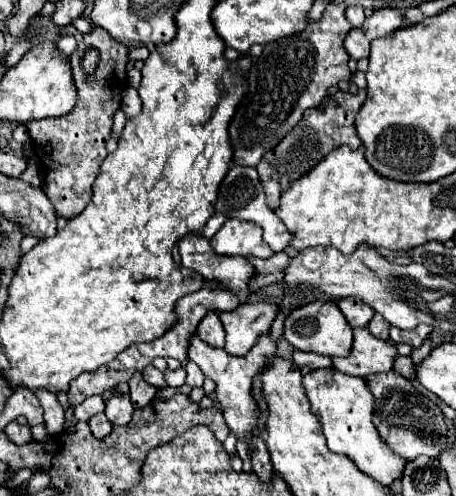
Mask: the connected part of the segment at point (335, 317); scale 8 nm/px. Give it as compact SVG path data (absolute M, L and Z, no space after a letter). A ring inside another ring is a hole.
M316 300L294 308L284 320L284 338L304 352L314 352L322 356L348 356L352 348L352 328L340 312L338 304L332 300Z

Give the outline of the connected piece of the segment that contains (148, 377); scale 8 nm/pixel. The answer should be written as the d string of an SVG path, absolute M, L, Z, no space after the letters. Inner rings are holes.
M148 364L148 368L144 368L142 370L142 374L144 374L144 380L148 382L148 384L152 384L152 386L160 386L162 382L164 382L164 378L162 378L162 372L160 370L156 370L152 364Z

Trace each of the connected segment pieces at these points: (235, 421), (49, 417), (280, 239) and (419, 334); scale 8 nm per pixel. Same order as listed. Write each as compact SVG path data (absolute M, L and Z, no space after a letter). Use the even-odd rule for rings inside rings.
M198 334L192 338L192 348L188 348L188 358L194 364L198 364L198 368L204 372L206 378L216 382L216 402L222 408L226 424L230 432L246 446L254 444L254 438L258 436L260 430L260 408L252 396L252 378L260 370L264 370L264 366L274 356L274 352L276 352L276 342L270 338L270 334L260 336L256 346L246 356L228 356L222 348L212 348L210 344L204 344L204 340L200 340Z
M36 390L36 396L44 408L44 426L50 434L62 432L64 426L64 408L60 406L58 398L54 392L48 390Z
M232 166L228 170L228 174L224 176L224 180L220 182L218 188L218 198L214 204L214 210L224 214L226 218L238 218L244 222L254 222L264 230L266 242L274 252L282 252L288 242L292 240L292 234L286 230L286 226L282 224L282 220L268 208L266 198L264 198L264 190L260 184L260 176L256 172L256 168L248 168L248 166ZM236 184L238 184L238 196L236 196Z
M416 326L414 330L400 330L400 328L390 328L390 338L394 340L394 342L406 342L406 344L410 344L412 348L418 348L422 342L424 342L424 338L428 336L432 332L432 328L430 326Z

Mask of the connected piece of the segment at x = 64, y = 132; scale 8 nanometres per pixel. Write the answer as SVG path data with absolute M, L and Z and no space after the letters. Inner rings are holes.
M92 24L92 32L84 34L82 42L70 54L70 68L72 68L72 76L78 92L76 108L72 108L68 116L52 118L54 130L48 124L42 126L44 134L48 136L48 142L52 144L50 164L46 166L46 178L44 178L42 190L54 204L58 216L74 218L86 208L86 204L92 198L92 182L98 176L98 168L108 154L106 142L110 140L112 116L120 108L122 92L126 90L128 52L130 52L128 46L120 44L118 40L112 40L112 36L104 32L104 28ZM88 46L94 46L100 50L100 66L96 68L92 78L84 78L84 72L80 68L80 58L84 54L84 48Z

